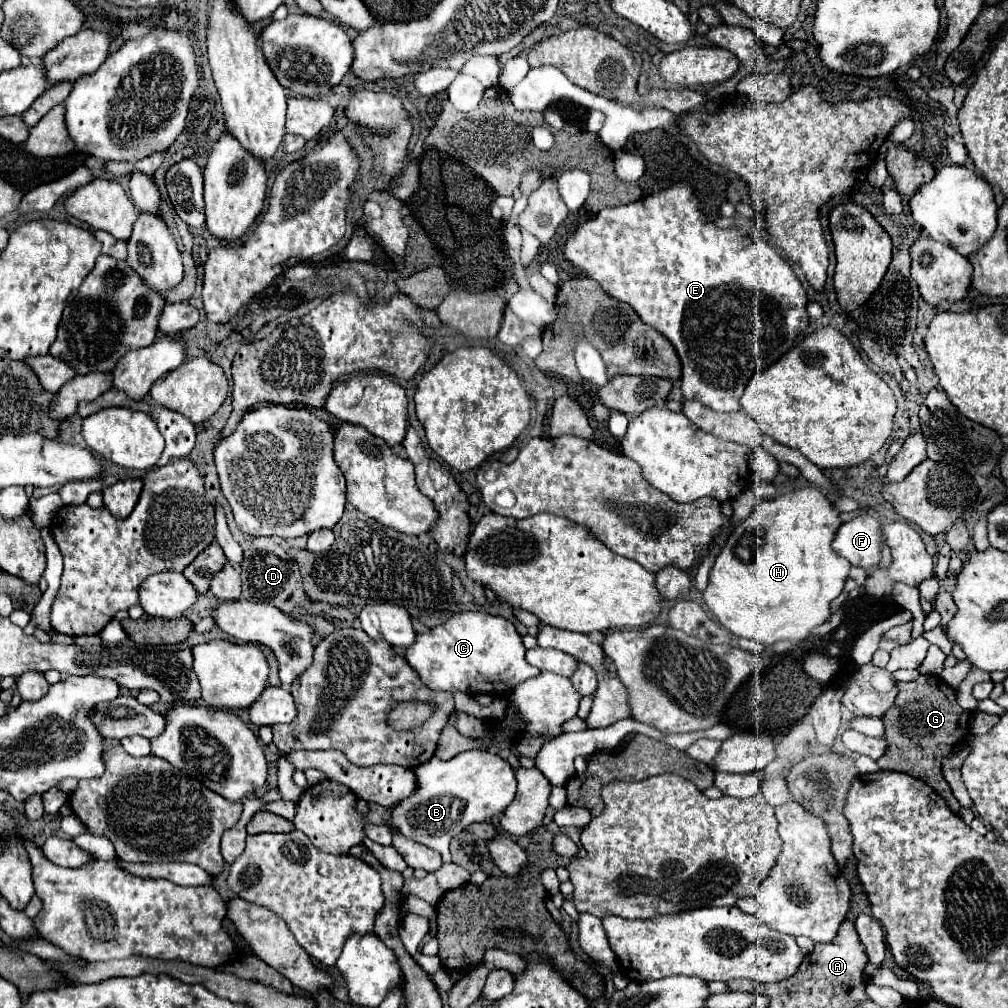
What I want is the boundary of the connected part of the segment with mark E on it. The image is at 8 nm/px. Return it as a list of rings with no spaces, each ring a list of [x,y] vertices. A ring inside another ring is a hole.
[[[674,183],[668,189],[662,189],[660,193],[654,195],[646,195],[634,203],[626,203],[626,205],[614,205],[614,207],[606,207],[600,213],[596,213],[592,219],[584,221],[582,225],[578,225],[576,233],[566,241],[564,245],[564,257],[576,267],[582,269],[586,273],[588,279],[600,283],[600,287],[612,295],[614,299],[620,299],[624,303],[628,303],[638,317],[648,323],[650,327],[654,327],[656,331],[660,331],[674,347],[676,353],[682,361],[682,377],[680,377],[680,389],[684,393],[684,399],[696,399],[700,403],[704,403],[706,407],[720,411],[720,413],[730,413],[730,411],[738,411],[740,409],[740,397],[748,385],[748,381],[764,371],[766,367],[770,367],[772,363],[776,363],[784,353],[788,353],[798,335],[808,327],[808,313],[806,313],[806,289],[802,287],[802,283],[798,281],[792,265],[782,259],[768,243],[758,241],[758,239],[750,239],[746,233],[742,233],[736,227],[730,229],[722,229],[718,227],[714,221],[706,219],[706,213],[702,211],[702,199],[700,193],[696,191],[696,187],[692,183]]]

